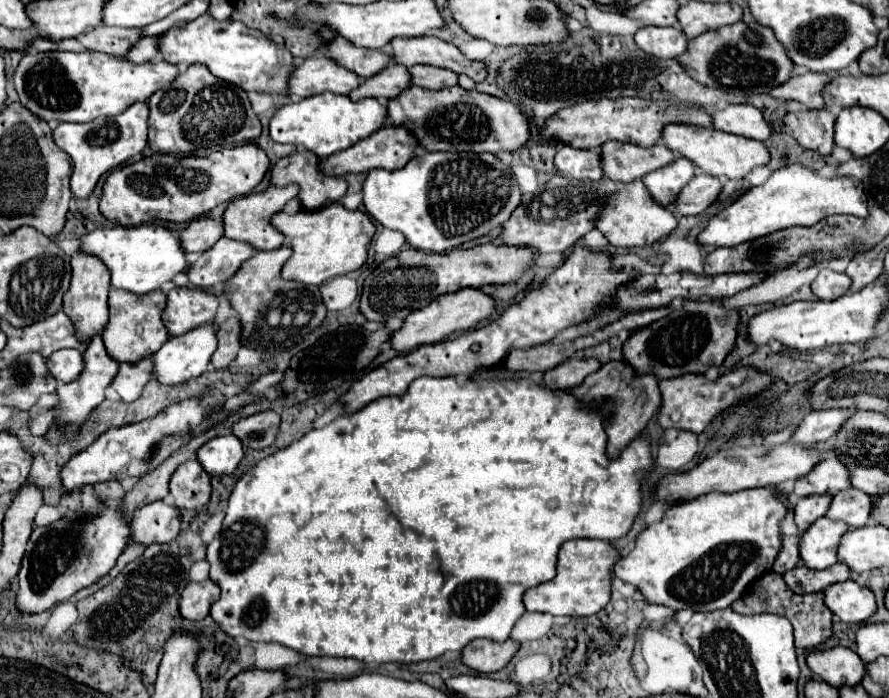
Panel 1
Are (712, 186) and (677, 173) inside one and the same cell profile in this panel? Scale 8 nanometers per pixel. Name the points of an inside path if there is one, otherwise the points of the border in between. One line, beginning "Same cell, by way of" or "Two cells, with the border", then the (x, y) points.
Two cells, with the border (671, 208), (679, 191), (682, 191), (682, 188), (687, 183), (690, 183), (691, 179), (694, 179), (699, 171)

